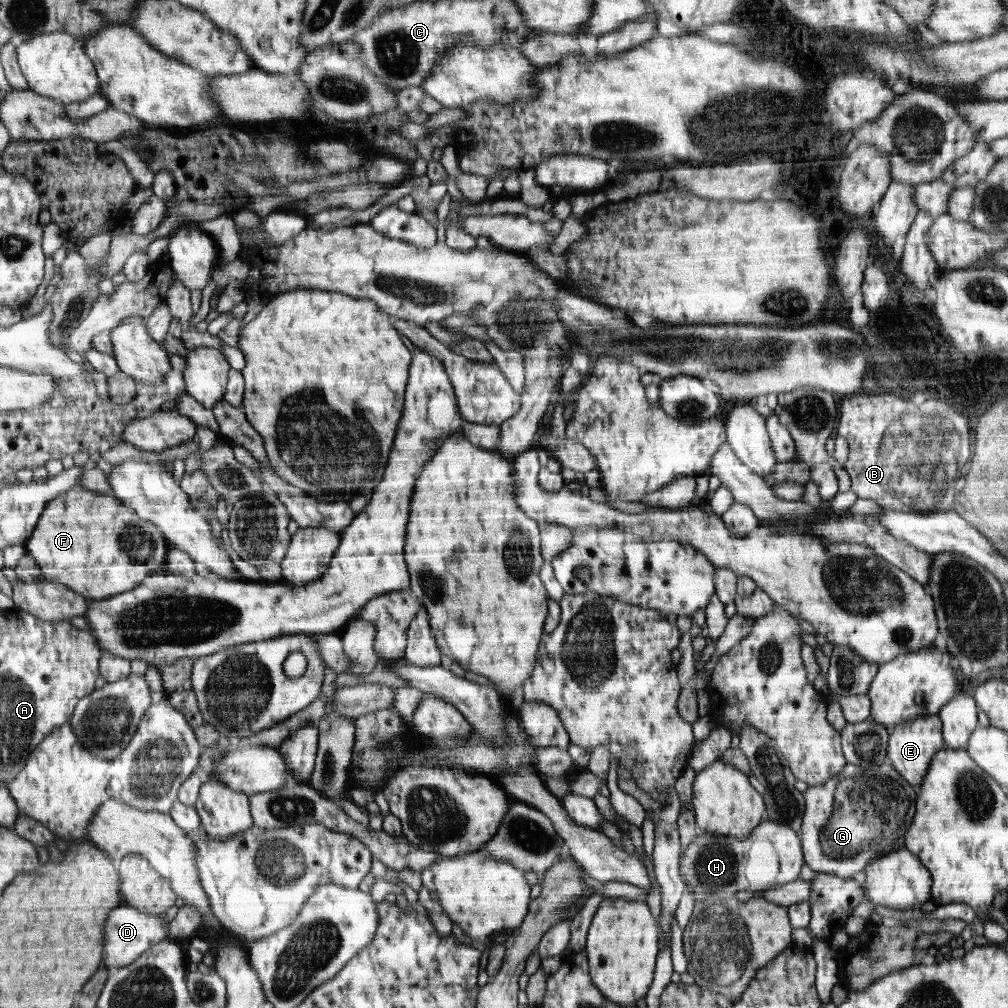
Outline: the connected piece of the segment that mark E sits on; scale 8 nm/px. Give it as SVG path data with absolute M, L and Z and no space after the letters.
M931 715L903 723L890 731L887 761L898 770L903 780L916 789L921 786L934 755L945 746L942 726L938 715Z

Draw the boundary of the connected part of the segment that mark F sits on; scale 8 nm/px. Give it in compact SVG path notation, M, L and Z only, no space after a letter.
M74 488L58 495L46 504L38 524L26 540L25 549L38 560L42 579L50 582L66 584L68 590L78 592L85 599L99 601L136 589L146 577L167 571L166 556L168 544L162 536L162 531L153 522L138 518L128 505L122 506L121 499L96 490Z

